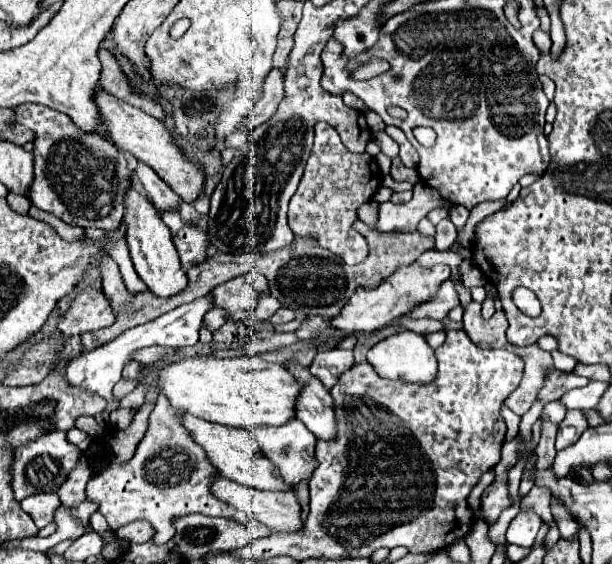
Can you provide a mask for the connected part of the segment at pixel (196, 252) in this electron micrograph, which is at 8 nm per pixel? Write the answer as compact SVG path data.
M184 226L174 236L174 244L178 248L182 264L188 264L188 268L206 258L206 234L200 228Z

